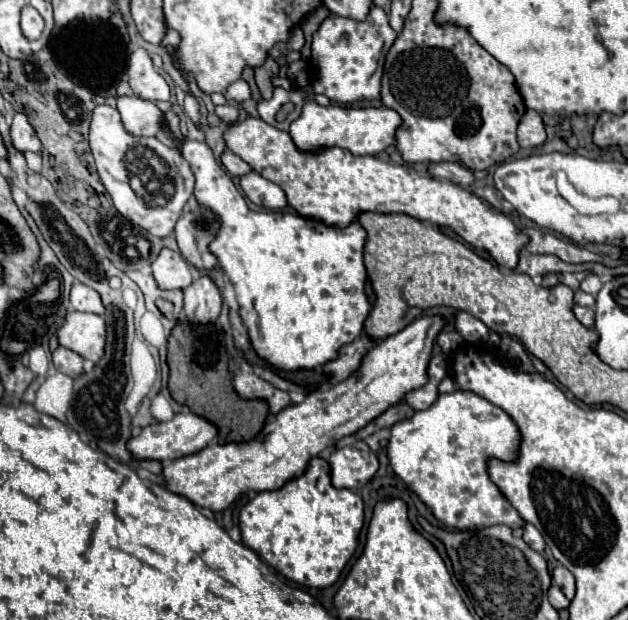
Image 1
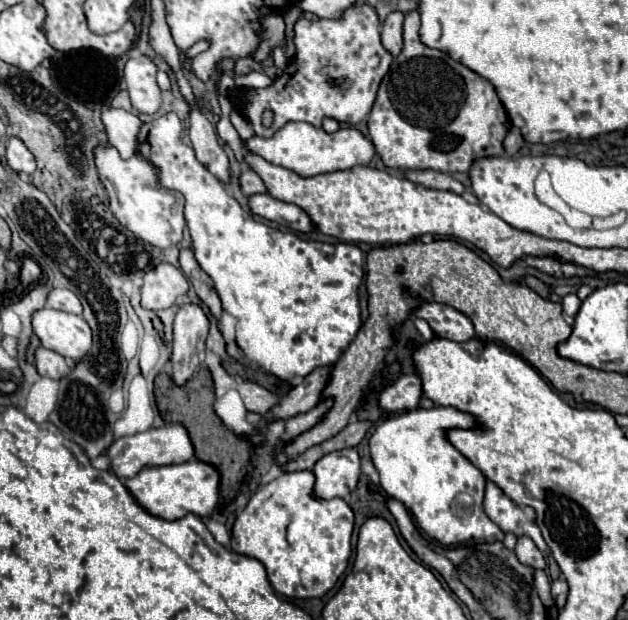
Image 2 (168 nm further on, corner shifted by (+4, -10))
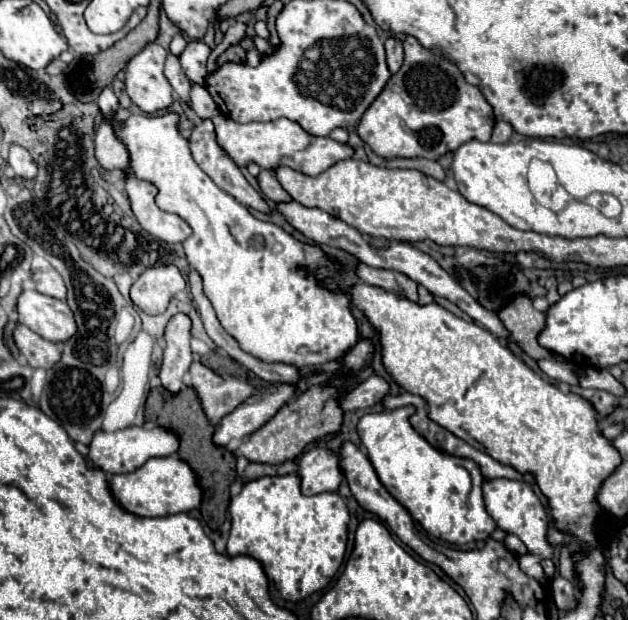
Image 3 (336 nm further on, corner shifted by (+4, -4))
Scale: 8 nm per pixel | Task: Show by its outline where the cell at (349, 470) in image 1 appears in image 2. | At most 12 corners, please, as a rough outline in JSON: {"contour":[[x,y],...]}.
{"contour":[[354,449],[314,465],[314,495],[348,499],[360,479]]}

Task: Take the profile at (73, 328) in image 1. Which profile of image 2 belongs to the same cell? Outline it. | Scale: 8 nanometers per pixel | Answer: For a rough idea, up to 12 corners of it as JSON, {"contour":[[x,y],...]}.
{"contour":[[38,309],[32,329],[46,349],[82,359],[92,331],[80,315]]}

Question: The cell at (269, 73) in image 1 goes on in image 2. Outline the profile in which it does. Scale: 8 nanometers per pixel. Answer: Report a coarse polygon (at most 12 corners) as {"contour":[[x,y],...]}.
{"contour":[[242,57],[234,65],[236,75],[260,69],[252,57]]}

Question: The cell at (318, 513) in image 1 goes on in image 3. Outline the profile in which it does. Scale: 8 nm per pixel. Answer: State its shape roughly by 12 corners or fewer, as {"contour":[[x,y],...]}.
{"contour":[[298,475],[230,501],[228,555],[298,602],[340,569],[350,513]]}

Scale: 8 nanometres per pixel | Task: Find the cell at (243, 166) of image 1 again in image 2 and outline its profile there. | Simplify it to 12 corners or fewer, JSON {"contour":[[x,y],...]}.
{"contour":[[242,167],[240,185],[244,195],[266,193],[264,181]]}

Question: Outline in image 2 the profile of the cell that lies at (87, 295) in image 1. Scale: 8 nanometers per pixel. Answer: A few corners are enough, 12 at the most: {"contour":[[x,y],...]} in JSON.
{"contour":[[52,289],[46,307],[80,315],[80,301],[70,289]]}

